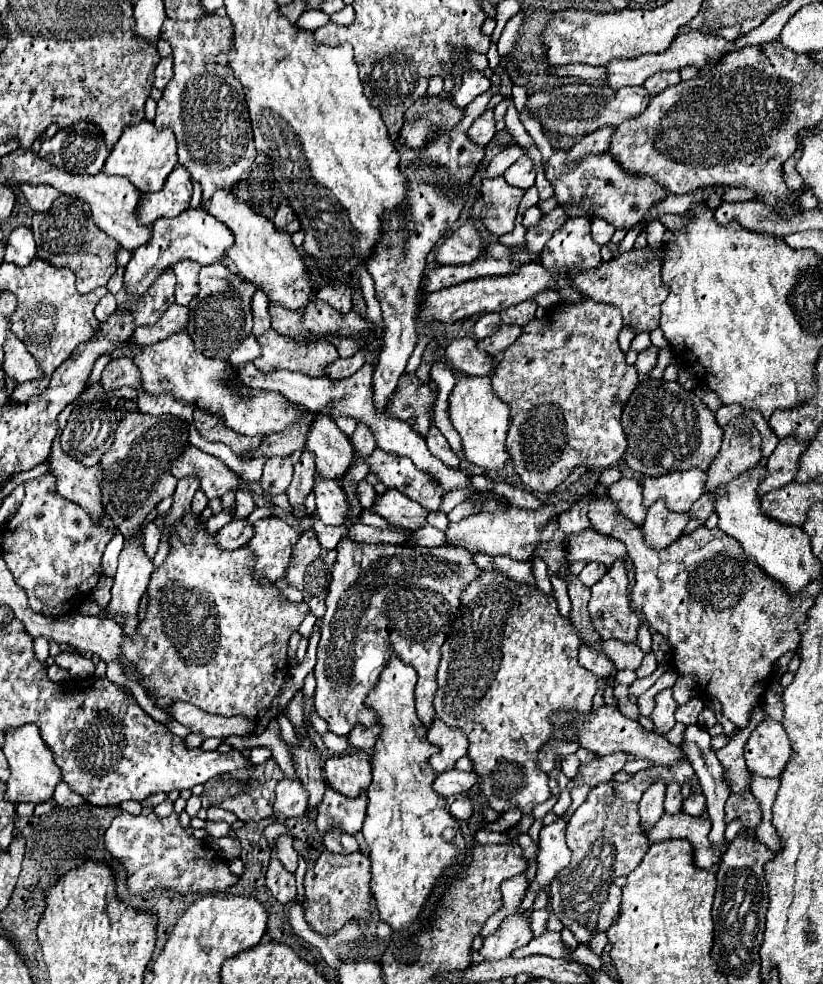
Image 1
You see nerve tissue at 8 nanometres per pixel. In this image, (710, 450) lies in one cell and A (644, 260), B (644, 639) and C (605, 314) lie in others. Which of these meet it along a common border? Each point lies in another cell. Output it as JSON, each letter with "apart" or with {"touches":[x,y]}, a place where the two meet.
{"A":"apart","B":"apart","C":{"touches":[622,424]}}

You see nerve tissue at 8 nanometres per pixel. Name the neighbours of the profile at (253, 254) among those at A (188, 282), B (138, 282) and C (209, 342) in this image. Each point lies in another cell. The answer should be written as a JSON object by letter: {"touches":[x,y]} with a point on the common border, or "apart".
{"A":"apart","B":{"touches":[225,224]},"C":{"touches":[247,280]}}

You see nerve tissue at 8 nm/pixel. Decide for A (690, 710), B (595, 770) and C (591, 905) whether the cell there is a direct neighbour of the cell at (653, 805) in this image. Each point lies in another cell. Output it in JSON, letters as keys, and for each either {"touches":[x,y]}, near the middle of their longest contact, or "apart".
{"A":"apart","B":"apart","C":{"touches":[638,804]}}

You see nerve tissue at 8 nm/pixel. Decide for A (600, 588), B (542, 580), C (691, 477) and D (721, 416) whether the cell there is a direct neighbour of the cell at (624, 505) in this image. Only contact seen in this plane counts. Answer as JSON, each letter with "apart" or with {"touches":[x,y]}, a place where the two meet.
{"A":"apart","B":"apart","C":{"touches":[642,495]},"D":"apart"}

